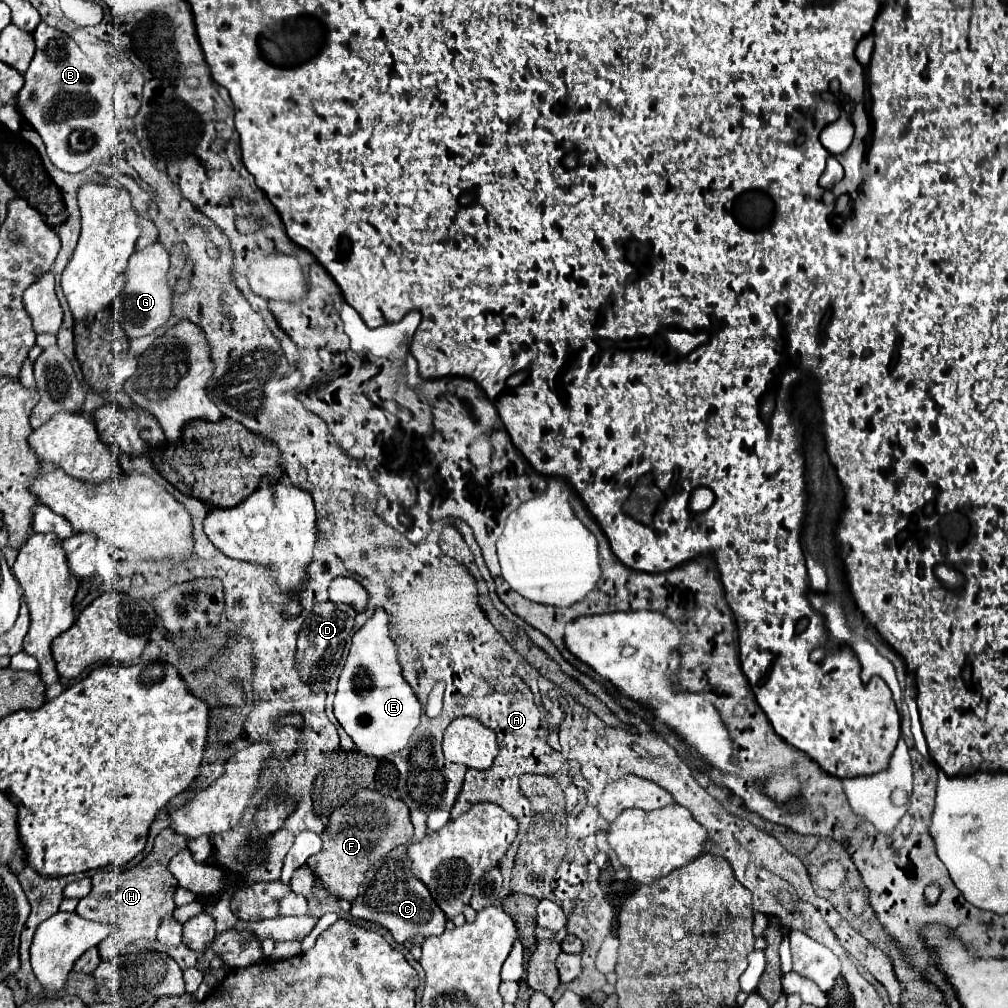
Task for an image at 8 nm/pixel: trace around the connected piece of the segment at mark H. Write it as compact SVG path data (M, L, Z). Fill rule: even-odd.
M163 829L155 837L153 851L133 869L99 869L99 873L93 875L91 895L81 899L75 911L85 919L103 921L113 927L113 933L99 945L99 955L103 961L117 965L117 957L121 957L123 951L136 951L136 945L141 947L141 943L155 939L159 923L175 909L173 893L177 881L169 873L169 861L185 847L185 835L179 835L173 829Z

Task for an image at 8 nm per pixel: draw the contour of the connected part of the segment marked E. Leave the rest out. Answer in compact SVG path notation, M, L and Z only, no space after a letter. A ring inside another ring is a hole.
M377 609L375 615L353 635L345 667L339 675L335 717L345 733L353 739L359 753L383 759L407 747L419 725L421 713L423 705L415 697L415 691L409 687L409 683L403 679L387 613Z

